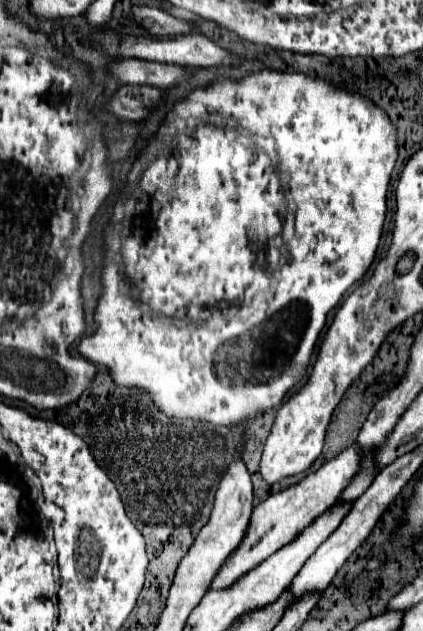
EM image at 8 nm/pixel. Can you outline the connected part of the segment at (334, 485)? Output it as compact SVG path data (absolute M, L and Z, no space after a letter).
M358 445L346 447L334 459L326 461L318 471L306 475L300 483L290 485L284 491L270 495L264 503L256 505L242 543L228 557L228 561L218 569L210 587L220 589L220 587L232 585L240 575L244 575L246 571L250 571L252 567L262 563L274 551L278 551L280 547L276 543L282 543L282 539L288 539L288 543L290 543L306 525L310 525L318 515L322 515L330 505L334 505L338 501L338 497L342 495L342 489L346 489L346 485L350 483L350 477L354 477L354 473L358 473Z

